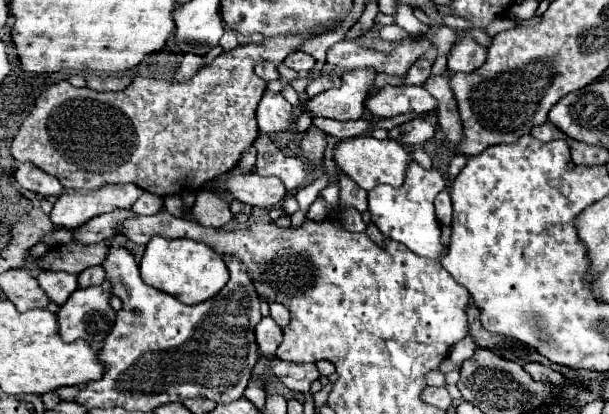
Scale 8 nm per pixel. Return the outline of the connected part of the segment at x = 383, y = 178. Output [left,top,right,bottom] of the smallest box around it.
[334,136,412,192]

